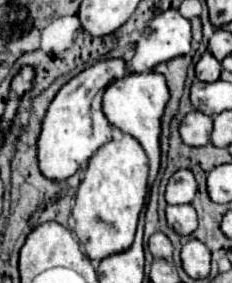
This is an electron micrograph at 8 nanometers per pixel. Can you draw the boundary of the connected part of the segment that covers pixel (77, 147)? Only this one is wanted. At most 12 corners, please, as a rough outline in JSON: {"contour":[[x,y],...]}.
{"contour":[[123,59],[97,61],[51,101],[37,139],[61,183],[111,139],[101,113]]}

